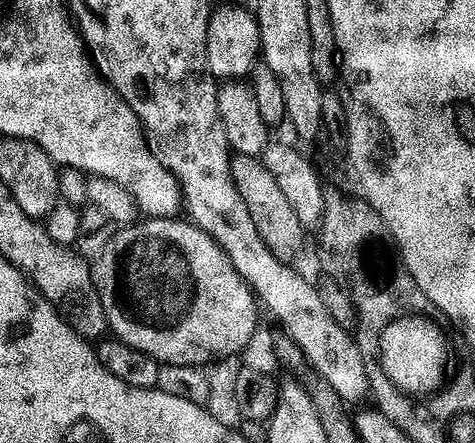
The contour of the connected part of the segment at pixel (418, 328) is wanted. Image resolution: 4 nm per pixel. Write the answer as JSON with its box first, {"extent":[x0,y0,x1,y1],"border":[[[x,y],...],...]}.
{"extent":[381,315,447,395],"border":[[[415,315],[395,318],[381,335],[381,365],[394,385],[408,395],[436,392],[447,361],[445,339],[436,325]]]}

